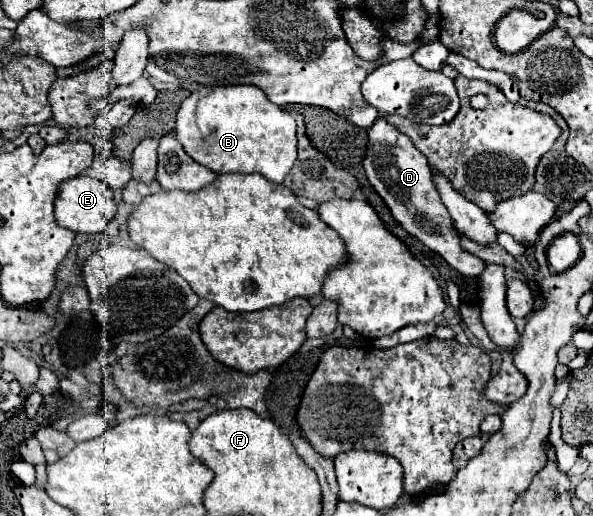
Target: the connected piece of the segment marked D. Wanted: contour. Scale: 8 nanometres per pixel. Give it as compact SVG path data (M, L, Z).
M380 113L374 125L368 129L368 153L364 159L364 171L374 187L374 191L390 207L394 219L416 239L420 239L428 249L436 251L446 259L456 271L466 277L478 277L486 269L486 261L460 249L460 239L454 229L454 221L448 217L440 195L430 179L430 165L426 157L414 147L414 143L396 129L396 125L386 121L386 115Z

